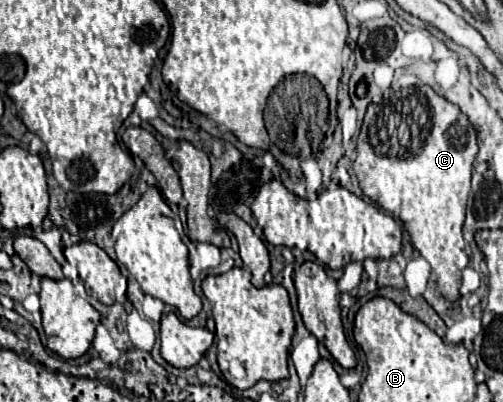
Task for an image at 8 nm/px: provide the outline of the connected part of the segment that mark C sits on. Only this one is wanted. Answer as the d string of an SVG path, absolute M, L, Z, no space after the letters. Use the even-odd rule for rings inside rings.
M413 85L393 89L385 99L367 107L357 141L357 159L353 161L353 171L359 179L361 191L391 215L397 213L411 235L413 247L431 265L441 295L449 301L459 299L461 271L469 263L461 227L465 221L467 195L471 191L471 169L475 155L477 139L467 115L461 113L455 103L439 97L429 85Z

